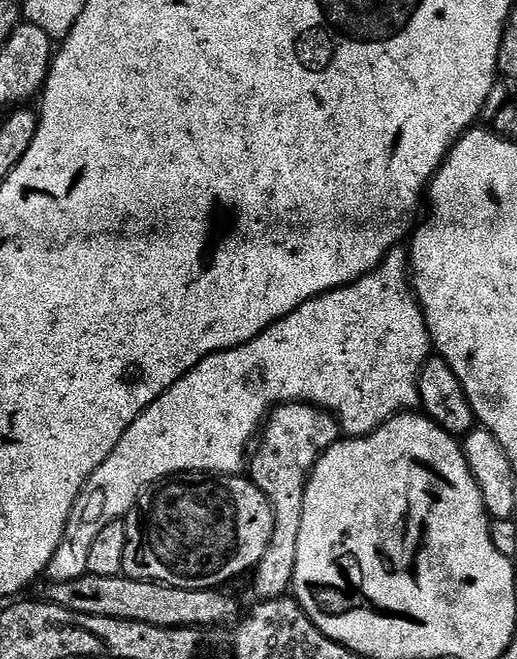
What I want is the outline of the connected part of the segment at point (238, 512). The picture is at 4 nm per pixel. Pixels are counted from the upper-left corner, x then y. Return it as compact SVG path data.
M204 474L199 477L199 480L200 484L179 484L181 482L179 479L169 478L149 484L140 493L136 500L135 509L128 513L124 524L126 558L124 559L123 575L130 577L131 580L150 580L154 584L165 584L182 590L206 590L207 588L220 590L228 586L224 584L230 583L235 576L240 576L243 572L245 574L251 573L255 569L257 562L262 558L262 554L266 554L266 546L270 546L270 534L274 534L274 510L266 498L266 494L262 494L262 490L258 490L258 486L244 474L233 474L231 476Z

